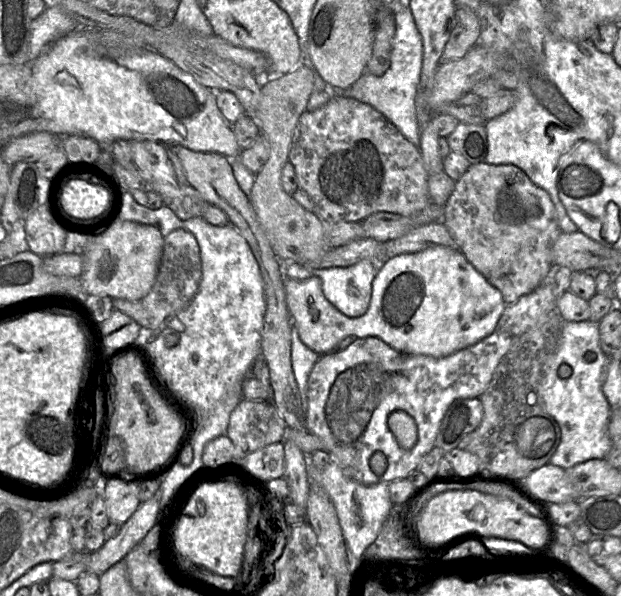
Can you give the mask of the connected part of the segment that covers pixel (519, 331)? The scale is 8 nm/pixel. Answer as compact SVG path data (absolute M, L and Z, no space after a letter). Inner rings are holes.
M551 273L532 292L506 305L492 334L470 347L442 358L401 353L373 336L355 339L345 350L333 350L321 355L308 378L307 430L323 441L331 461L336 462L343 473L356 482L375 485L406 479L435 446L439 426L448 408L457 400L480 397L490 383L501 359L513 344L525 332L557 311L557 298L556 282ZM401 410L414 419L418 429L417 443L410 450L398 445L388 427L390 414Z

